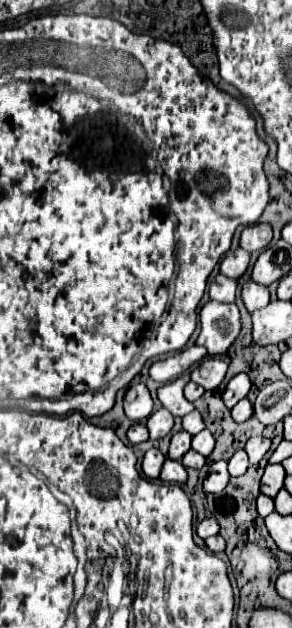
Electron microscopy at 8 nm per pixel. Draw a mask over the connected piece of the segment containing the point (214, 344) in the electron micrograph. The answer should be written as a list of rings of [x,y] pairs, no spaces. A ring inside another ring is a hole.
[[[208,301],[200,311],[202,331],[198,335],[198,345],[208,347],[210,355],[222,355],[238,339],[242,323],[236,303]]]

